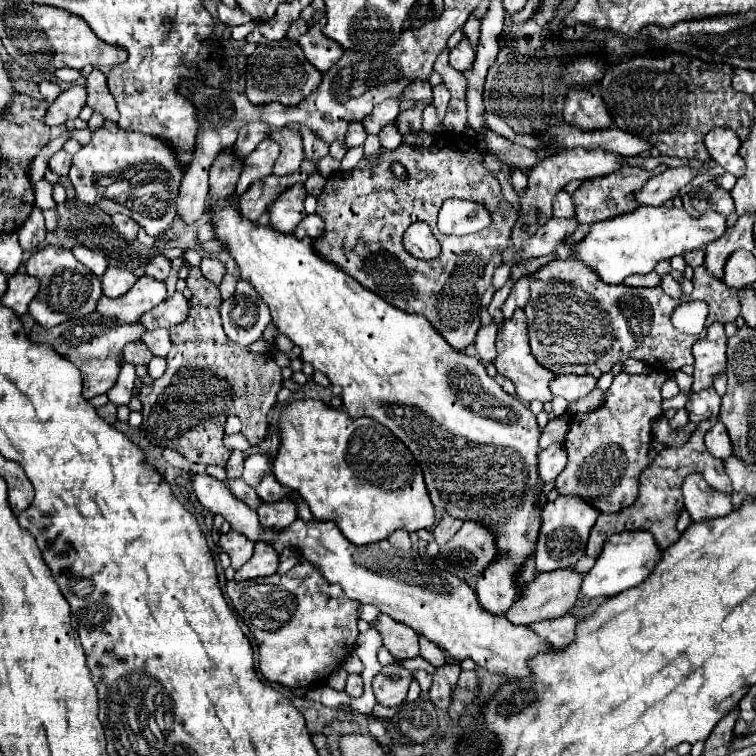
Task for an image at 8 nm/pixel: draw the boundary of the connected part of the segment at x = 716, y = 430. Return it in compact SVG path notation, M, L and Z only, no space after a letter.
M717 422L707 434L705 434L705 446L707 450L715 456L715 458L729 458L733 454L731 448L731 438L727 434L727 428L723 426L723 422Z

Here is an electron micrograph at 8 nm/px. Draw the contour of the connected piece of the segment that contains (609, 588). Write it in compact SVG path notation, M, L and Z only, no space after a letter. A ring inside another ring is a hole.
M645 530L613 534L611 538L607 538L603 552L597 558L591 572L585 574L581 594L587 598L615 596L621 590L633 588L633 586L641 584L651 574L651 570L657 566L657 562L661 558L661 554L663 554L663 550L659 546L655 546L655 538L651 538L651 534L647 534Z

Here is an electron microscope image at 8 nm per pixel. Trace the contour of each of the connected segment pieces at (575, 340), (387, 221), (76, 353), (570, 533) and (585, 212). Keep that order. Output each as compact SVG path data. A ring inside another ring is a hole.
M553 260L539 268L531 282L531 298L525 306L529 342L535 360L553 374L589 374L599 378L609 372L617 362L627 358L641 360L657 370L681 370L685 364L693 364L691 346L701 336L679 334L671 324L671 314L677 308L677 300L669 298L661 288L631 288L625 284L609 286L597 274L577 260Z
M441 132L435 136L429 148L401 144L397 150L384 149L375 165L369 164L363 157L353 170L349 172L339 170L331 178L327 178L327 184L319 194L319 198L323 198L321 206L325 206L323 208L325 212L321 212L325 222L325 232L323 236L317 238L319 254L327 258L327 262L337 264L343 272L353 276L359 284L363 284L365 288L369 288L371 292L393 304L395 308L423 314L437 328L437 332L457 350L465 350L477 336L477 330L481 326L479 324L481 296L491 286L493 272L501 266L499 262L493 264L491 260L501 260L503 250L509 246L511 230L519 218L517 210L503 198L503 194L501 194L501 210L497 210L499 202L497 202L495 186L499 186L499 182L483 166L483 158L485 158L483 150L463 134ZM396 161L407 168L407 180L398 180L393 174L391 165ZM447 198L467 198L473 202L485 202L485 208L491 212L491 224L481 232L467 236L441 234L437 230L437 212ZM417 220L427 222L441 244L441 254L433 260L419 260L403 248L401 238L407 226Z
M91 312L91 314L87 314L87 318L63 322L51 330L31 332L31 340L51 344L61 356L71 360L85 374L83 388L85 390L89 388L89 398L93 398L93 396L105 394L115 384L115 378L119 376L119 366L123 362L121 360L123 346L129 342L141 342L141 336L145 332L147 332L145 326L141 326L139 322L119 324L113 318L101 316L99 312Z
M559 496L553 502L547 502L541 512L541 528L535 546L537 570L551 572L573 566L585 554L587 538L595 520L597 520L597 510L577 496Z
M663 164L657 166L655 170L645 170L645 168L637 168L637 166L625 166L623 170L609 174L609 176L601 176L601 178L593 178L593 180L585 180L575 192L573 192L573 200L575 200L575 218L579 224L593 224L593 222L601 222L607 218L615 218L619 214L631 212L635 210L635 198L631 198L631 194L635 194L635 190L639 190L639 186L643 186L643 182L647 182L647 178L661 174L665 168Z

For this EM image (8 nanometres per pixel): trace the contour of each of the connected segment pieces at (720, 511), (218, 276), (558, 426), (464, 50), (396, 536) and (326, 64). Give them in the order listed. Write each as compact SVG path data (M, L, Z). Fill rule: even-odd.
M691 474L691 478L685 480L683 498L693 522L707 522L733 512L731 498L723 492L715 492L699 474Z
M203 258L203 262L201 262L201 272L203 272L203 276L205 276L211 284L219 286L219 282L221 282L223 276L225 276L225 266L223 266L219 260Z
M563 416L563 418L553 418L549 420L545 432L541 434L541 440L539 440L539 448L545 450L549 444L563 444L563 438L567 436L567 430L569 430L569 416Z
M463 38L455 48L451 48L449 64L451 64L455 70L459 70L459 72L471 70L473 60L475 60L475 50L473 50L471 42L467 42L467 38Z
M397 530L389 536L389 542L395 546L395 548L403 548L403 550L409 550L411 548L411 538L409 538L409 532L405 530Z
M326 15L309 28L309 32L305 36L301 36L299 46L303 48L305 58L319 70L325 72L329 70L343 54L343 48L337 42L331 42L325 34L323 34L323 27L327 23Z

